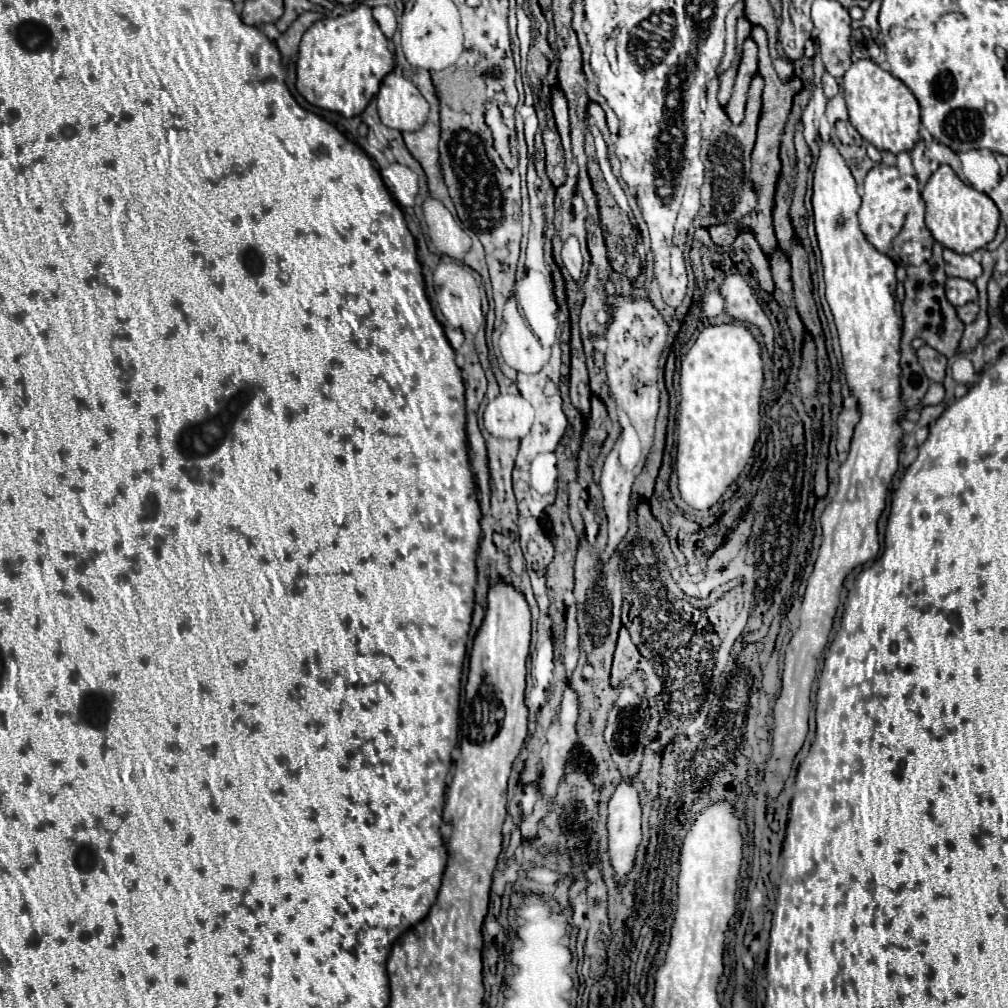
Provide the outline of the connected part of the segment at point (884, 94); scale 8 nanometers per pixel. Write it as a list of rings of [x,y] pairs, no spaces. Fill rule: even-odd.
[[[860,59],[850,65],[842,81],[844,81],[842,87],[844,87],[850,121],[866,141],[870,141],[880,151],[886,149],[892,153],[910,151],[920,141],[920,135],[918,135],[920,105],[914,93],[900,79],[880,69],[874,61]]]

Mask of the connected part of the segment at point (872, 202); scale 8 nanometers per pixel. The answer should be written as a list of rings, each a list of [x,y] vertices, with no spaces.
[[[886,165],[874,167],[864,181],[864,195],[862,195],[862,207],[858,211],[858,219],[860,219],[860,229],[870,241],[870,245],[874,245],[880,253],[888,255],[896,265],[904,265],[904,267],[922,265],[932,257],[934,239],[924,223],[924,201],[920,197],[918,179],[914,175],[904,175],[896,167],[886,167]]]

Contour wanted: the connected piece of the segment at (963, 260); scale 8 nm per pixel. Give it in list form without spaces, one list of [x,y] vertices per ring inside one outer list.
[[[944,249],[944,261],[946,261],[948,277],[960,277],[960,279],[974,281],[982,275],[982,265],[976,263],[970,255],[960,255],[950,249]]]

